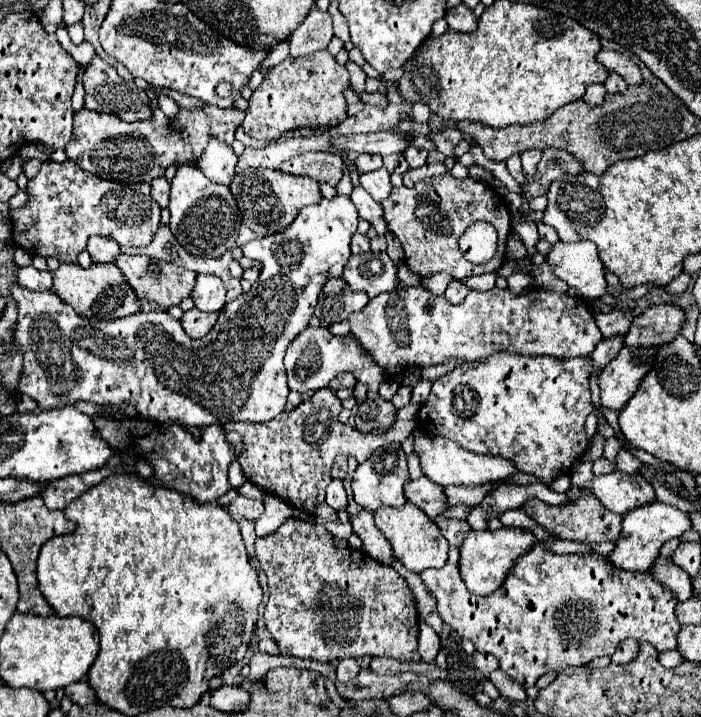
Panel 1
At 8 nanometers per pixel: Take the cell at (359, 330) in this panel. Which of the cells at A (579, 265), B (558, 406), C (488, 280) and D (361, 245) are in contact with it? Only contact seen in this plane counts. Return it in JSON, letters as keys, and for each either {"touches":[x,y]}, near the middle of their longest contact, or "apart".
{"A":{"touches":[584,298]},"B":{"touches":[526,354]},"C":{"touches":[483,289]},"D":"apart"}

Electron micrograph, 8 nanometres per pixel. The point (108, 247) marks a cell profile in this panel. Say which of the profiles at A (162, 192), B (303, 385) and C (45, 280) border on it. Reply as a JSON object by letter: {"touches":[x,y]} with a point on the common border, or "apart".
{"A":"apart","B":"apart","C":"apart"}

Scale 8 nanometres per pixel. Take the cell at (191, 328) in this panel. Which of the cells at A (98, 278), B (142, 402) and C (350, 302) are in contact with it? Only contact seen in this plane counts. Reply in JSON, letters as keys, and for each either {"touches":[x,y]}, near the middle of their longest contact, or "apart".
{"A":"apart","B":{"touches":[202,336]},"C":"apart"}

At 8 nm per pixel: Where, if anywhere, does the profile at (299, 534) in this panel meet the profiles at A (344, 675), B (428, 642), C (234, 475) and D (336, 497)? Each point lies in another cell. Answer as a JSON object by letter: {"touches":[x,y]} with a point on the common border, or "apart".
{"A":{"touches":[346,658]},"B":{"touches":[417,641]},"C":"apart","D":"apart"}

